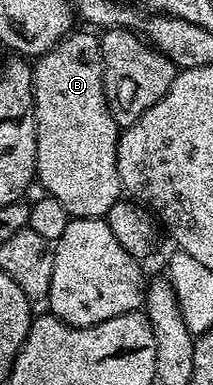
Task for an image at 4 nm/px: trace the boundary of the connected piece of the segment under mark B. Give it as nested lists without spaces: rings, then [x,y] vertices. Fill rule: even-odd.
[[[73,30],[57,47],[51,47],[45,55],[39,56],[32,67],[32,95],[34,96],[34,109],[36,110],[36,173],[35,178],[38,183],[44,186],[43,190],[49,195],[53,195],[67,209],[69,216],[77,219],[99,219],[107,216],[117,202],[122,199],[122,188],[118,177],[118,165],[116,164],[116,150],[120,140],[121,128],[118,126],[116,118],[108,108],[106,93],[104,92],[104,62],[100,56],[99,38],[91,30]]]

